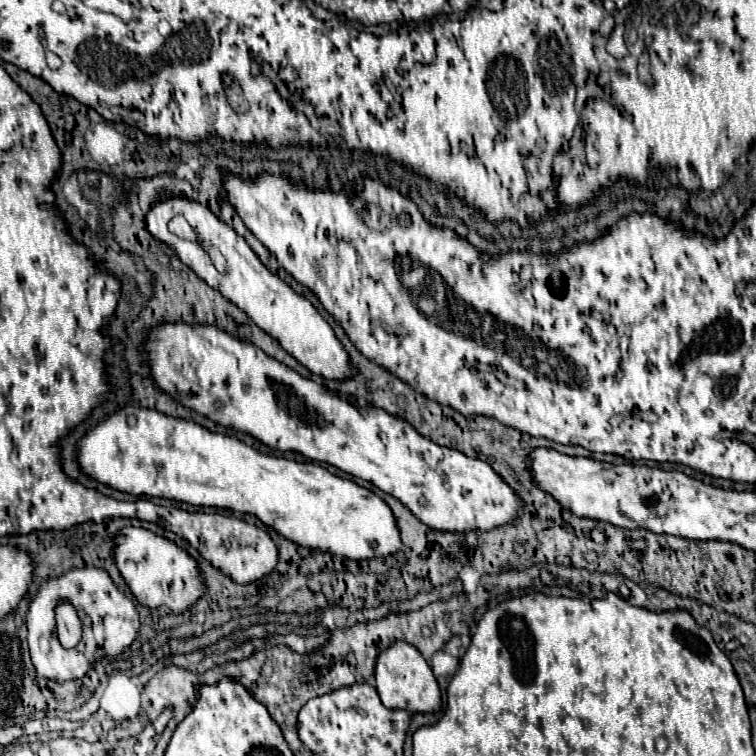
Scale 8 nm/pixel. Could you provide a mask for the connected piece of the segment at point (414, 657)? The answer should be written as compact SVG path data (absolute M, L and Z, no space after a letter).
M395 641L389 649L377 655L375 679L377 679L377 693L385 707L405 709L411 713L435 713L441 707L441 691L431 667L421 657L421 653L405 641Z

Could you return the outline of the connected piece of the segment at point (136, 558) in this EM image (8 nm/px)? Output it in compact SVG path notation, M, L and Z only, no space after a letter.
M129 527L115 537L115 563L129 583L129 589L139 599L141 605L147 605L151 609L165 607L173 613L185 611L189 605L193 605L201 593L203 583L197 573L195 561L179 549L175 543L143 529L143 527Z

